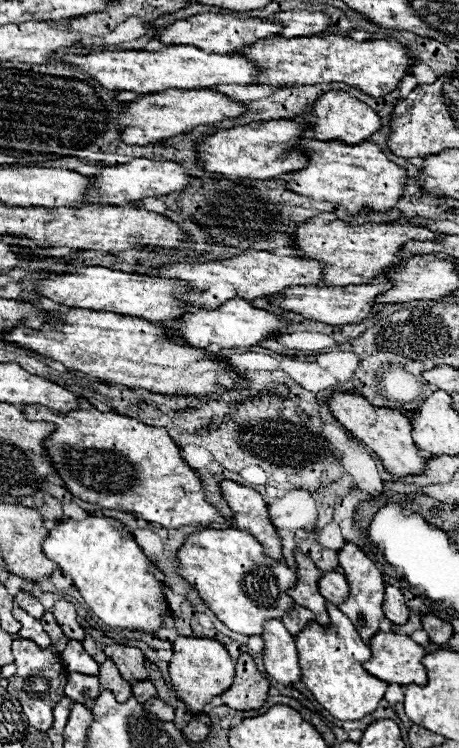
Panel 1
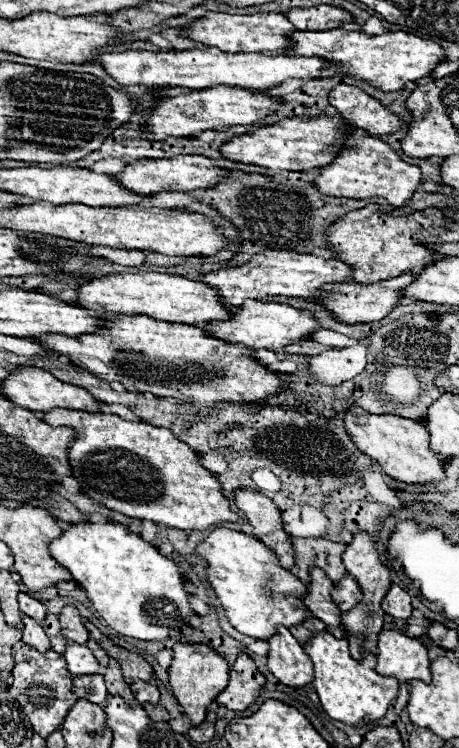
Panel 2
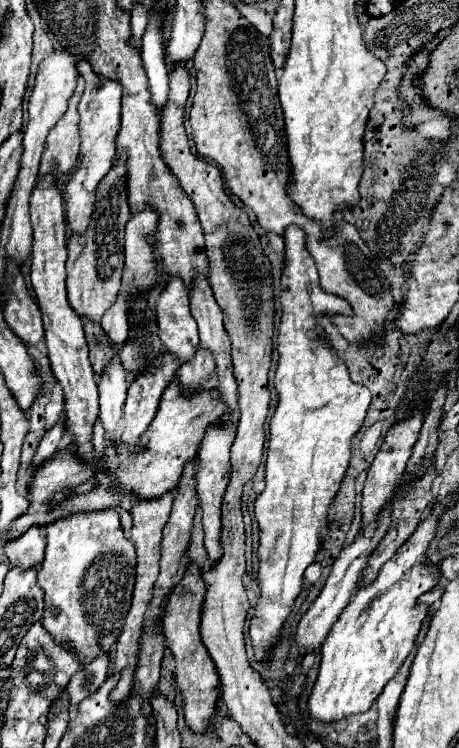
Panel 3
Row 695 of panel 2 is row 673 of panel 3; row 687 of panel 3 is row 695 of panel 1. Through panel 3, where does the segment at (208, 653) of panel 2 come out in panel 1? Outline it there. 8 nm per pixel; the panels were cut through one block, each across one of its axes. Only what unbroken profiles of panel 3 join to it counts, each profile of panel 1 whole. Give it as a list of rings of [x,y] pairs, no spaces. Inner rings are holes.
[[[178,636],[174,640],[174,656],[170,660],[170,680],[176,690],[176,696],[188,706],[192,716],[200,714],[204,704],[208,704],[214,696],[220,696],[232,686],[234,678],[234,660],[228,656],[226,648],[210,638],[190,638]]]

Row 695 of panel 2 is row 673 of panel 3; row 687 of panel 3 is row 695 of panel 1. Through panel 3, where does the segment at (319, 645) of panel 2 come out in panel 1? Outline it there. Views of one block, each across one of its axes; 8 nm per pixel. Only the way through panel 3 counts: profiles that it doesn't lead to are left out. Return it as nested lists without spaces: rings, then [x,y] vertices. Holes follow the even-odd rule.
[[[326,602],[326,608],[330,616],[328,630],[312,622],[296,636],[300,668],[304,674],[302,682],[336,720],[360,720],[378,708],[388,684],[364,670],[364,662],[370,660],[370,648],[362,642],[354,624],[334,604]]]

